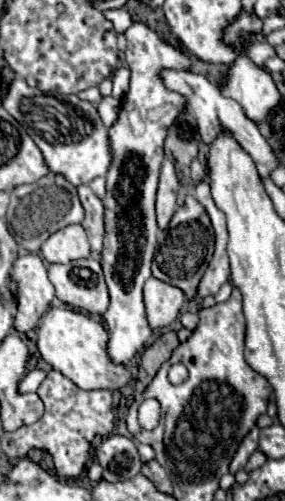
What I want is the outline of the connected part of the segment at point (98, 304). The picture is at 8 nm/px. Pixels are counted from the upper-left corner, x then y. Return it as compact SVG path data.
M84 259L66 265L50 265L48 277L56 289L56 297L92 315L104 315L108 309L108 287L104 283L98 259Z

